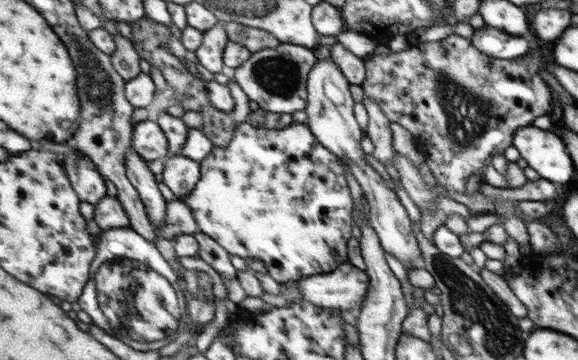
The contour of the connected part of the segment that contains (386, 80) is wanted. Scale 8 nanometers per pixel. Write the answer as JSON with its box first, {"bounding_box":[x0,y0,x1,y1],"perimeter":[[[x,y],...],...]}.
{"bounding_box":[361,34,550,247],"perimeter":[[[451,34],[446,38],[423,42],[419,46],[411,46],[402,51],[390,52],[388,55],[380,55],[372,52],[364,58],[365,80],[361,84],[365,97],[370,97],[377,102],[382,113],[391,123],[400,124],[406,128],[412,136],[426,141],[428,159],[432,159],[430,171],[435,180],[446,189],[449,198],[458,201],[472,212],[473,215],[495,213],[501,219],[508,235],[524,247],[530,243],[526,218],[520,211],[516,211],[516,201],[494,201],[483,197],[478,191],[473,196],[465,193],[466,182],[470,175],[478,174],[481,177],[480,184],[486,179],[483,175],[483,167],[492,163],[496,154],[503,154],[504,149],[514,145],[514,136],[521,128],[532,125],[536,117],[548,114],[550,111],[550,89],[540,77],[538,69],[541,63],[531,52],[526,52],[526,59],[501,59],[492,58],[482,50],[470,45],[468,39]]]}

